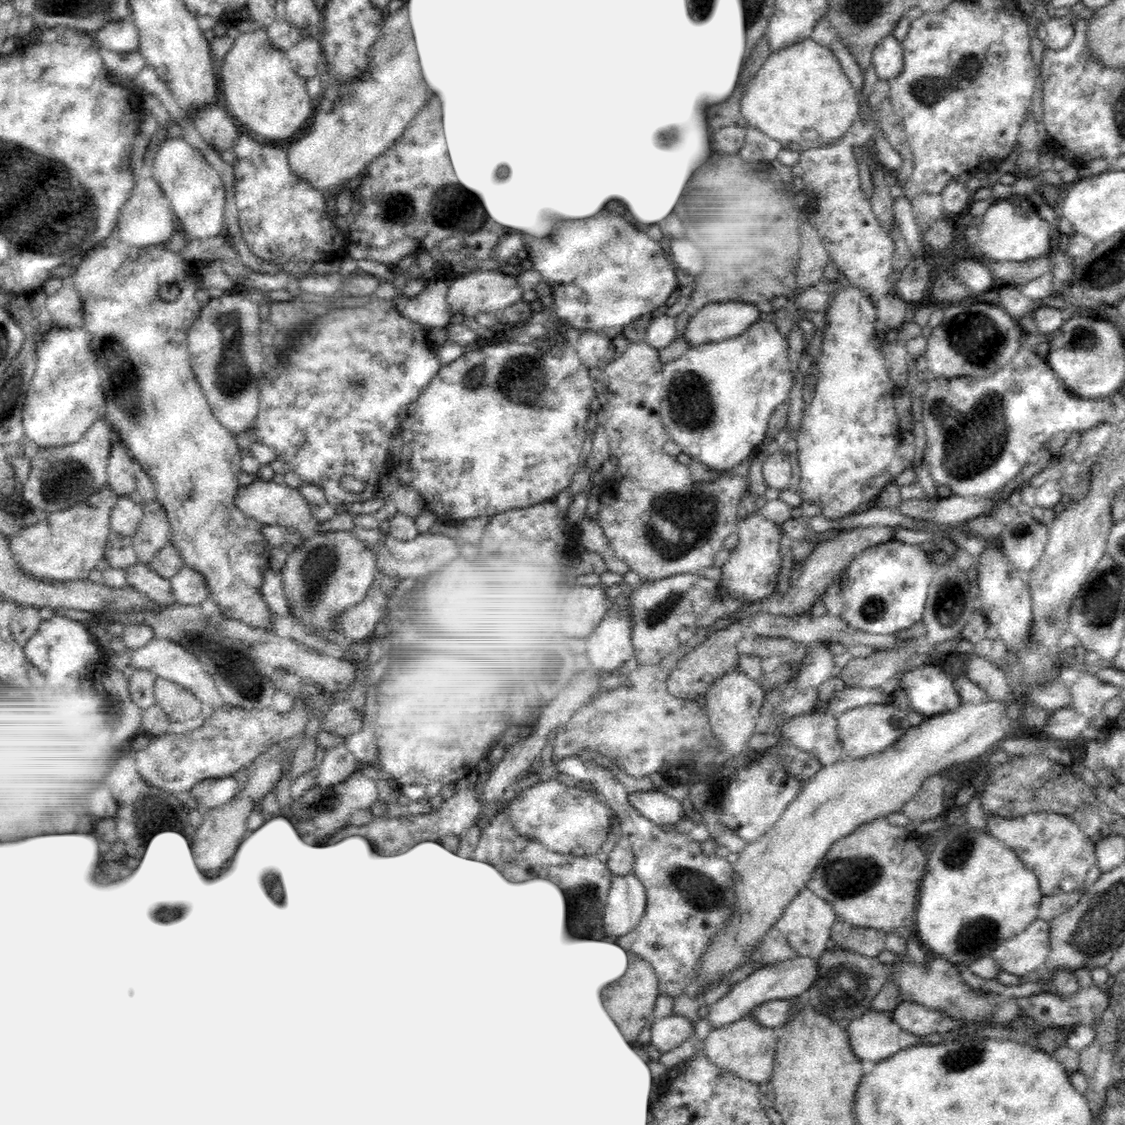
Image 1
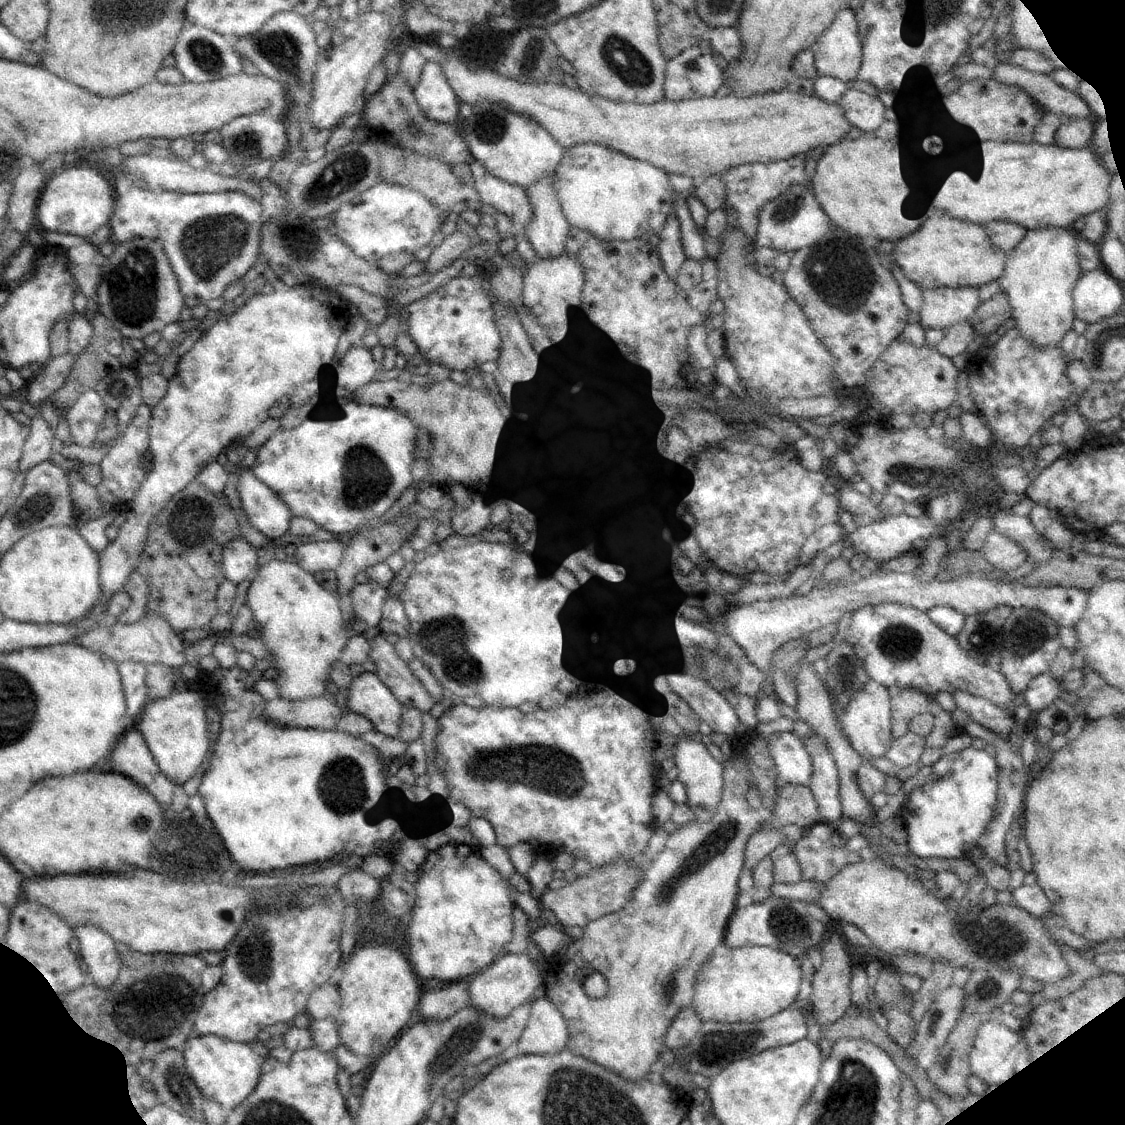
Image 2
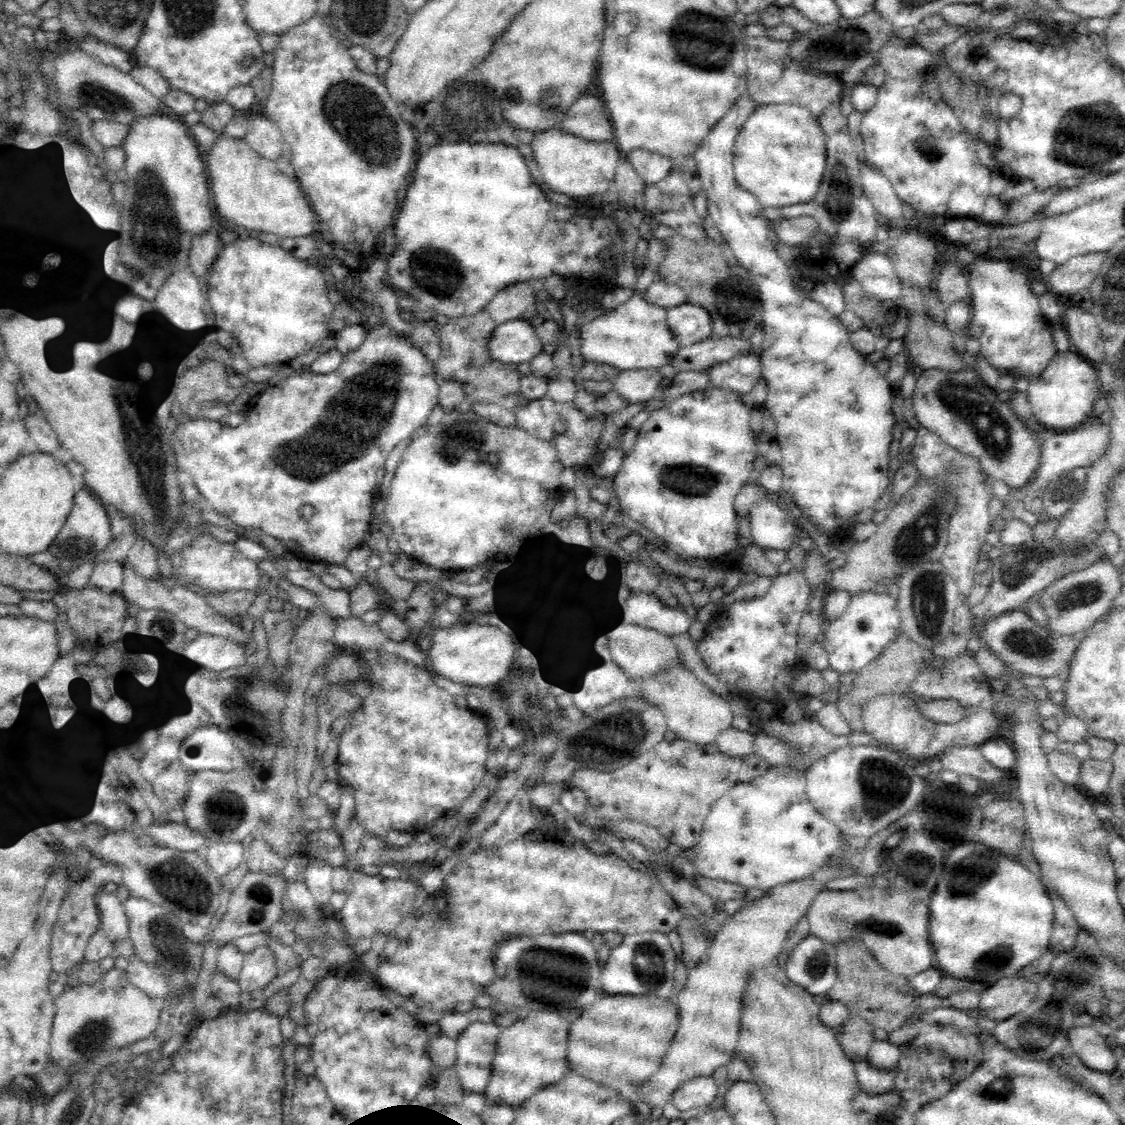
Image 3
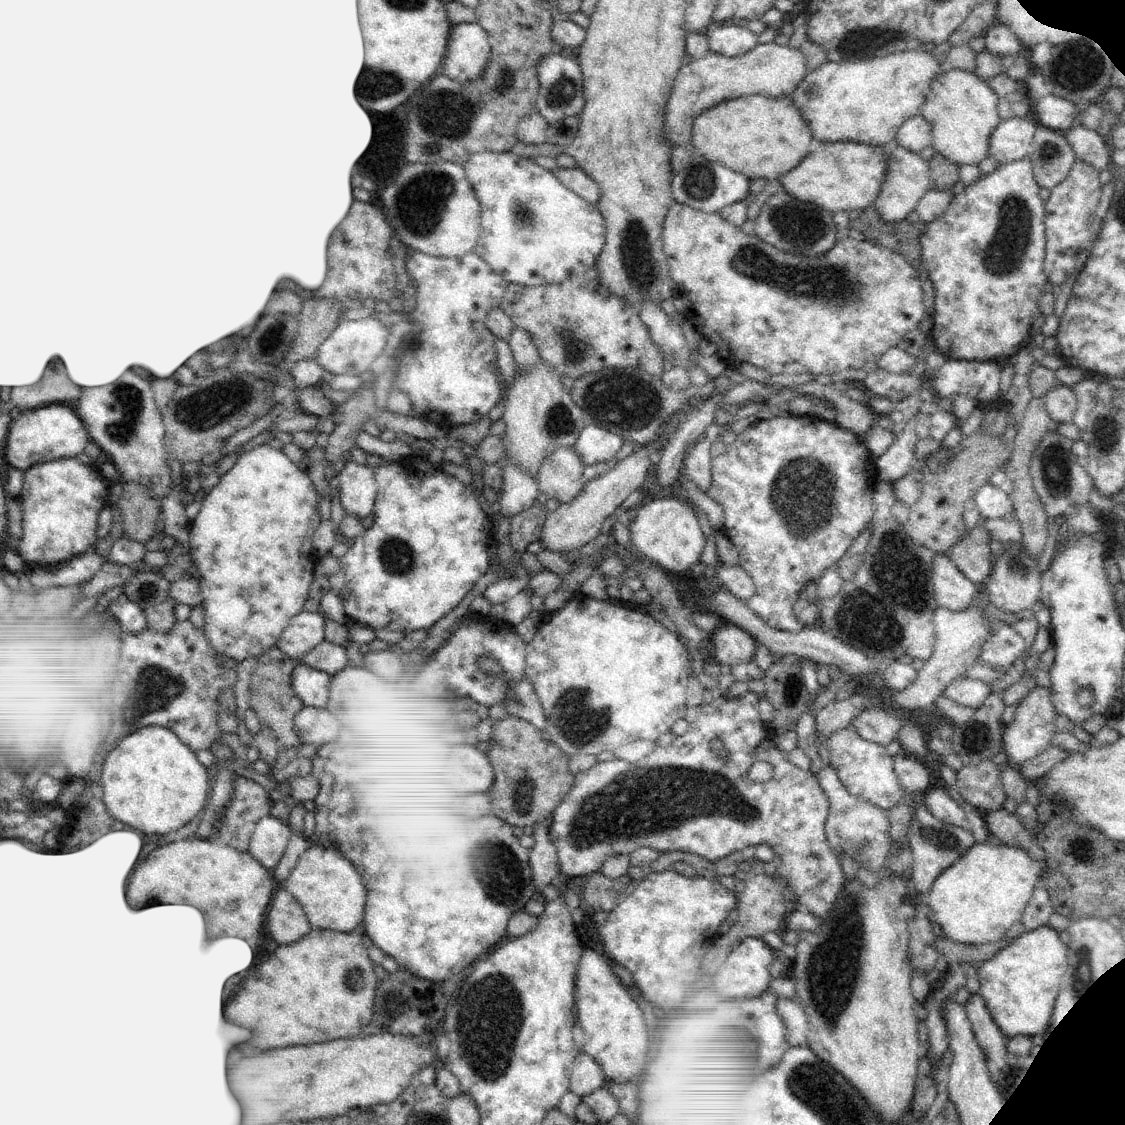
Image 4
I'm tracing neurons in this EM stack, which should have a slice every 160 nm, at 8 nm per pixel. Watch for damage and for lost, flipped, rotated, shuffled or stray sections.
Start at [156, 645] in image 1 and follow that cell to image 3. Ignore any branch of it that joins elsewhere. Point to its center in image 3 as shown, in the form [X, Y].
[208, 749]

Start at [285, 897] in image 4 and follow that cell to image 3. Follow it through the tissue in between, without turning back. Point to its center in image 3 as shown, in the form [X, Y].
[588, 118]

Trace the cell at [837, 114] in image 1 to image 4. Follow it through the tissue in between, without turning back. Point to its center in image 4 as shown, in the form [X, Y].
[152, 780]

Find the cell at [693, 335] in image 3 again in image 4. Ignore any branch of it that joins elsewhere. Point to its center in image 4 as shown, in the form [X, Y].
[312, 684]

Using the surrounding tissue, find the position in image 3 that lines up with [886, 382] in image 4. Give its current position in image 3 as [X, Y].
[389, 890]

